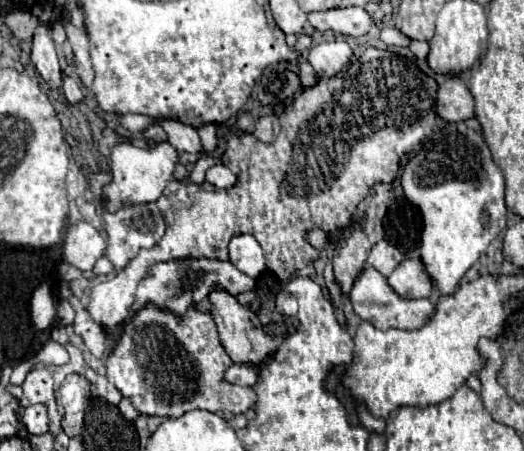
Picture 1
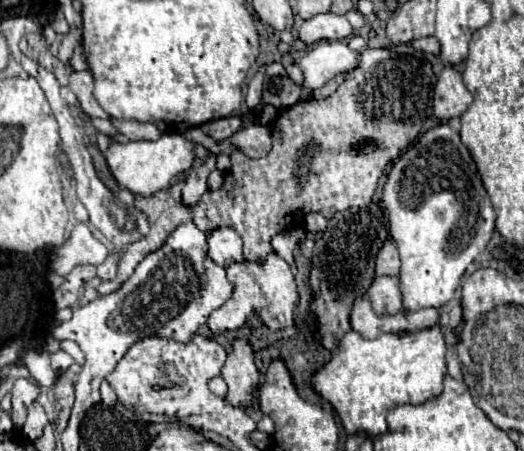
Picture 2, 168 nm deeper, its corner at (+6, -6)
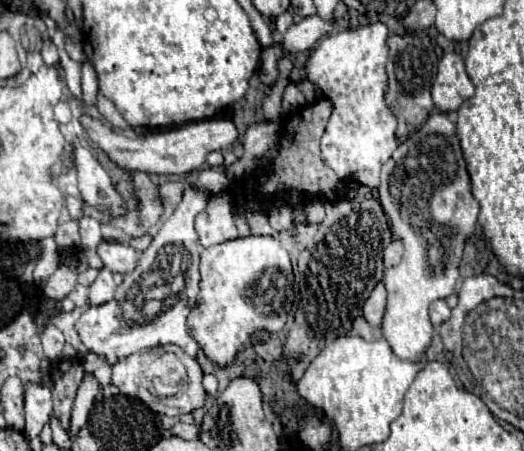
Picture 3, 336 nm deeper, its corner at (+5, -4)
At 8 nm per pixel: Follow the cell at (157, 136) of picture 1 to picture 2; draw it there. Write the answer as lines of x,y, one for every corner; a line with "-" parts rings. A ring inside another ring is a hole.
111,119
111,123
119,129
121,135
125,135
129,141
157,141
161,137
159,129
153,123
141,123
141,121
123,121
123,119

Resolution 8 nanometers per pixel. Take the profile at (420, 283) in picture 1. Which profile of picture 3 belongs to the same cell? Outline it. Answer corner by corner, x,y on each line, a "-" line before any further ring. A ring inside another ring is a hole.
378,283
378,285
374,287
374,291
370,293
370,297
366,299
366,303
364,303
362,317
364,317
372,327
378,327
378,325
382,323
384,309
386,309
386,289
384,289
382,283

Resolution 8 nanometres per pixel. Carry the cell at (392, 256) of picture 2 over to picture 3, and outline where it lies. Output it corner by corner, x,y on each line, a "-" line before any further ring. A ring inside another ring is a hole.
392,241
386,249
384,249
384,265
386,267
392,267
392,265
398,265
400,259
402,259
402,241

